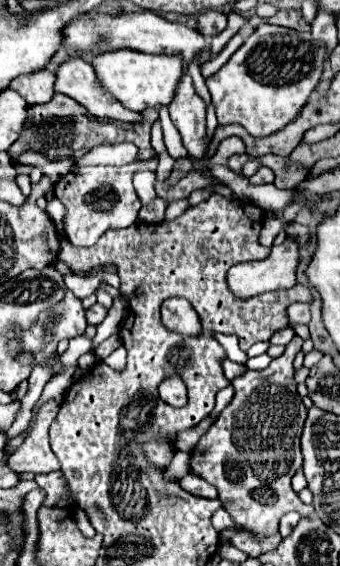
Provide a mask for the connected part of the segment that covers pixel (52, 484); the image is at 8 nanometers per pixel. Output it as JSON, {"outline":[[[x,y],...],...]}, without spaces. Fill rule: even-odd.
{"outline":[[[60,470],[48,474],[39,474],[34,478],[38,486],[47,493],[44,506],[50,507],[55,505],[59,499],[67,499],[71,501],[71,497],[67,495],[67,487],[65,487],[65,479]]]}

